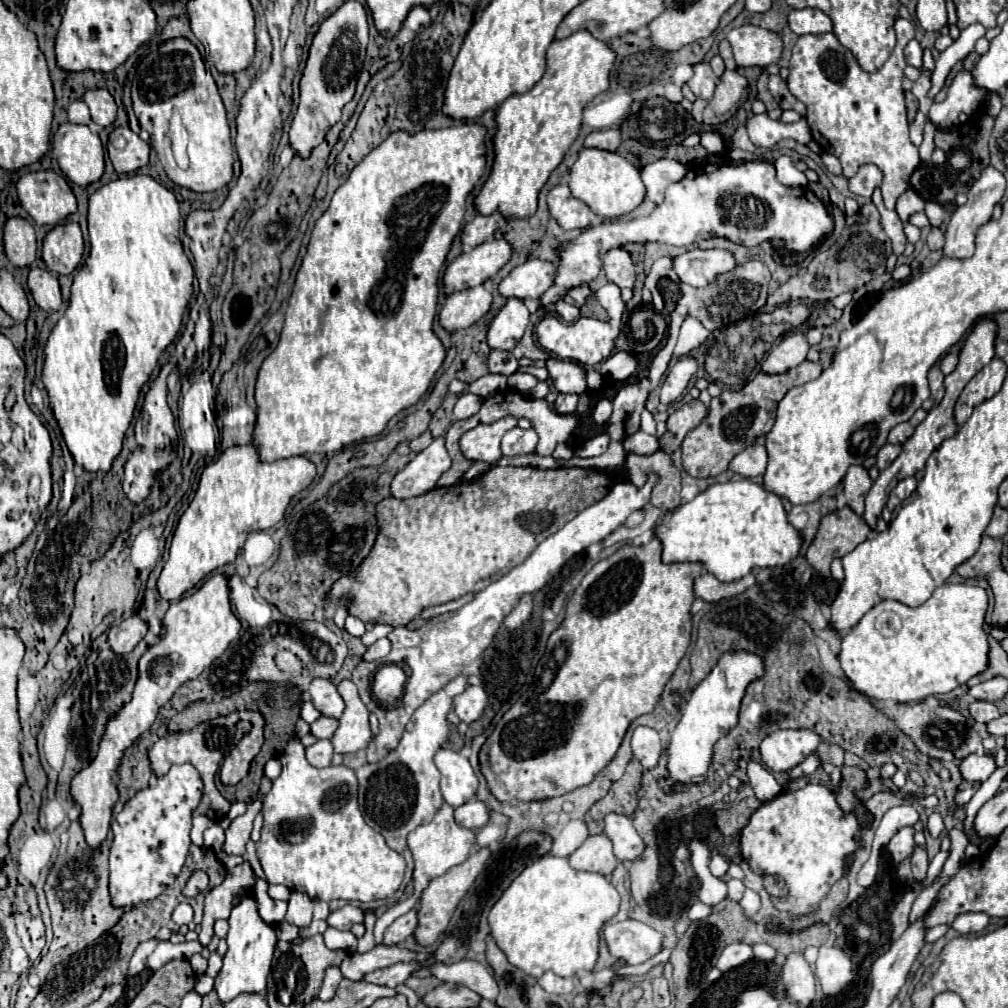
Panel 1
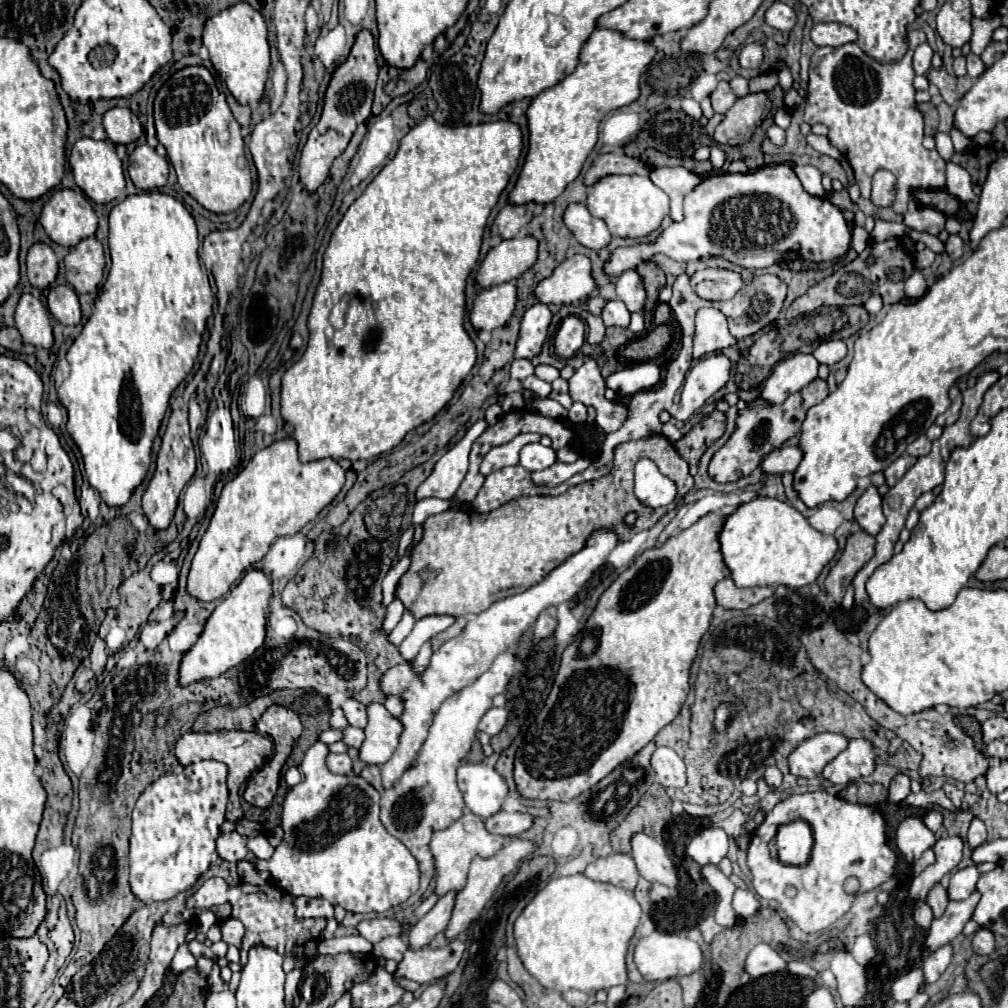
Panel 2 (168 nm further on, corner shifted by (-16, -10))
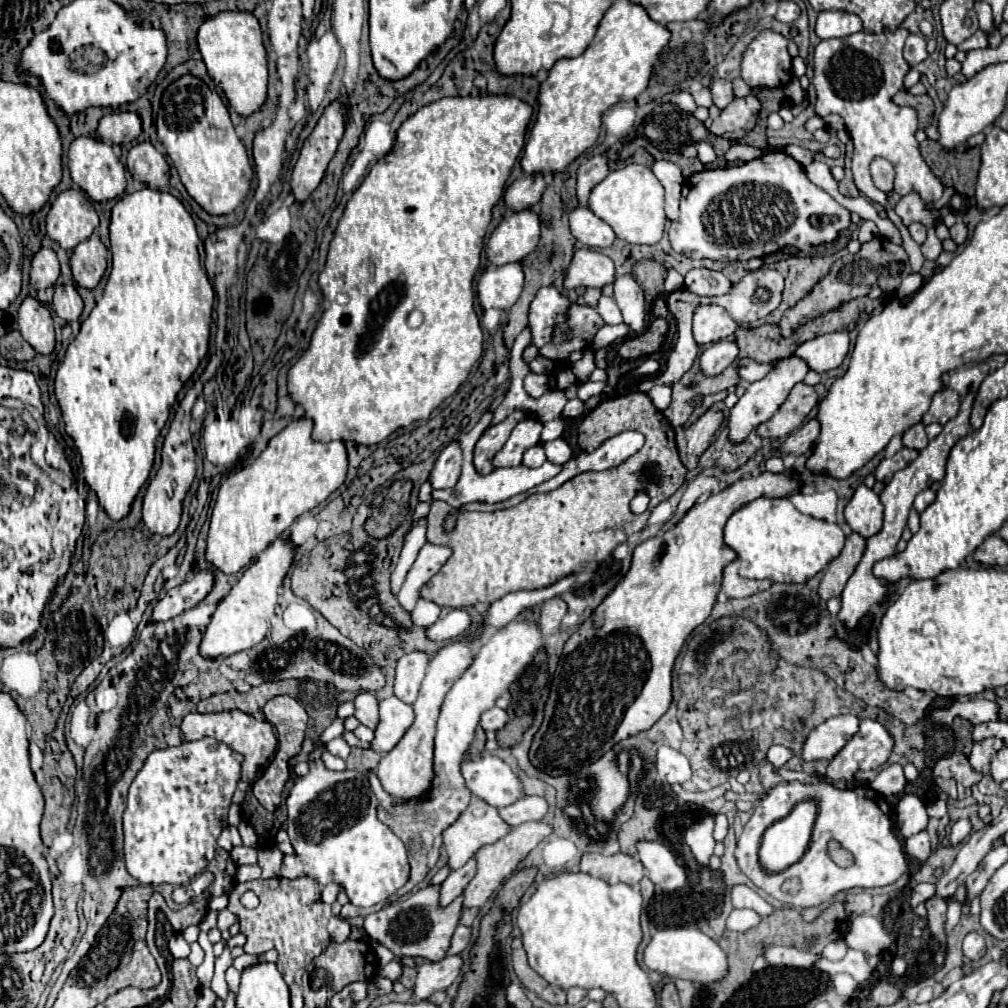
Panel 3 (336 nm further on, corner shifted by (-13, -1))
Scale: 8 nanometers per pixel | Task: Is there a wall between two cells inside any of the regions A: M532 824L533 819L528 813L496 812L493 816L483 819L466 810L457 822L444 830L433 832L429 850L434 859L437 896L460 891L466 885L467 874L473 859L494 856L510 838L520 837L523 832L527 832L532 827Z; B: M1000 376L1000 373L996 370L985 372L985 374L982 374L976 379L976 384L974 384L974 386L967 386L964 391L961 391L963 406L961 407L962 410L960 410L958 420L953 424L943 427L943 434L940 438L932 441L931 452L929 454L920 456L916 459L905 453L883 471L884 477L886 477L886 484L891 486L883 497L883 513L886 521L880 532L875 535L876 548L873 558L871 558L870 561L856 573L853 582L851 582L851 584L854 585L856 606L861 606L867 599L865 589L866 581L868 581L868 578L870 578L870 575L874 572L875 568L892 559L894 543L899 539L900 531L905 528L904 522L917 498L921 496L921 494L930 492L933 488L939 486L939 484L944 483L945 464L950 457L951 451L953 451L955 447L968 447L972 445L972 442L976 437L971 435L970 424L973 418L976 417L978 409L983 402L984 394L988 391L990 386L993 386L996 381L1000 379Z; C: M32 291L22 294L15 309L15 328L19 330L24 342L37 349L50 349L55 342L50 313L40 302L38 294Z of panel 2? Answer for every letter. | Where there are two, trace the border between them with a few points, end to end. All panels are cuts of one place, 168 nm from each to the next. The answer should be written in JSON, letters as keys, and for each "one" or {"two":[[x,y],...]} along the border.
{"A":{"two":[[484,819],[484,826],[491,833],[509,838]]},"B":{"two":[[917,459],[904,473],[891,486]]},"C":"one"}

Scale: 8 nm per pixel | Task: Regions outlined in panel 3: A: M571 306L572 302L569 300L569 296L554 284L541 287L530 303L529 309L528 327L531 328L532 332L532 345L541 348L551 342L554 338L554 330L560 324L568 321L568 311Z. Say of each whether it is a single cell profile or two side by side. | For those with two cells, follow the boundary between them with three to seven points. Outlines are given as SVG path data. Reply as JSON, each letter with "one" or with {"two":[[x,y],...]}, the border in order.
{"A":"one"}

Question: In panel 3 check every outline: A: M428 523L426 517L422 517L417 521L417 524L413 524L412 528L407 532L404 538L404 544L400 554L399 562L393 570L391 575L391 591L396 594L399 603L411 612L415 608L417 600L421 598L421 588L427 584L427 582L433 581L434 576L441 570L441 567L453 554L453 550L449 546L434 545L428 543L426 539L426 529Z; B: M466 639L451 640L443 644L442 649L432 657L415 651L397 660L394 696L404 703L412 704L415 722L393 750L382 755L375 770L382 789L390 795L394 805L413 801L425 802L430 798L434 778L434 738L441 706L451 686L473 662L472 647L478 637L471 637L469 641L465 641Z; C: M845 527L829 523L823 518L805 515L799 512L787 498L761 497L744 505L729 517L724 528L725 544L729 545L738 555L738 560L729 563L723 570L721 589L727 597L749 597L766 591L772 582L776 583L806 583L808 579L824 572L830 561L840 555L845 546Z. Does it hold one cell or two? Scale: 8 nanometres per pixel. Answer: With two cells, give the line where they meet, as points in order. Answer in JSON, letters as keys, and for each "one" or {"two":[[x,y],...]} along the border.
{"A":{"two":[[427,542],[418,550],[416,557],[405,572],[397,594]]},"B":{"two":[[431,657],[427,662],[424,677],[412,704]]},"C":{"two":[[738,559],[740,563],[739,573],[741,575],[757,579],[767,578],[771,582]]}}

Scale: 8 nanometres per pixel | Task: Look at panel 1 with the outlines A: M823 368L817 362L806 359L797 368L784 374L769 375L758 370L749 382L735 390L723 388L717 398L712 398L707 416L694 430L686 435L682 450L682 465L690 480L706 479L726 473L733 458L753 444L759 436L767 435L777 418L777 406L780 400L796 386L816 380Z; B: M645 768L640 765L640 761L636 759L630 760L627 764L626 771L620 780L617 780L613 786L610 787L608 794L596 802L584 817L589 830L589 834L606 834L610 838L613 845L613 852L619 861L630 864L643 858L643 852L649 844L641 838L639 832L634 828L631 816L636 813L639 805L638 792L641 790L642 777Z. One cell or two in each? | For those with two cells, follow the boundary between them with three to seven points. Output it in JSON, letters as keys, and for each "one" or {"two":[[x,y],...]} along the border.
{"A":"one","B":{"two":[[630,817],[622,813],[609,813],[603,820],[604,832]]}}

